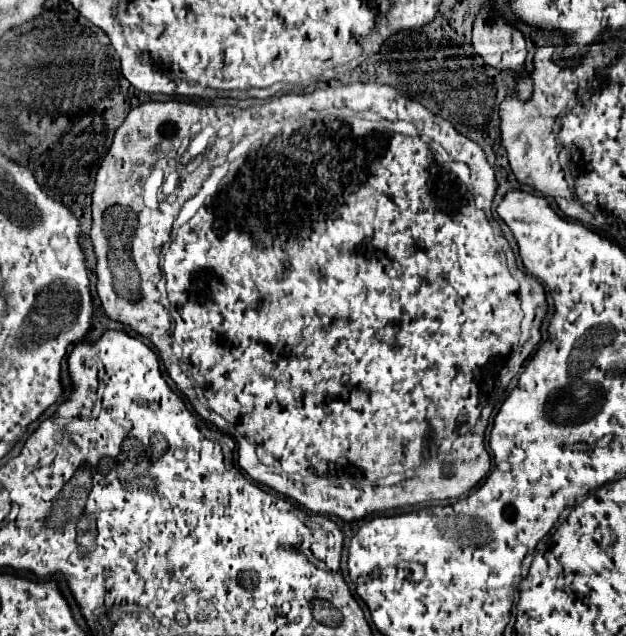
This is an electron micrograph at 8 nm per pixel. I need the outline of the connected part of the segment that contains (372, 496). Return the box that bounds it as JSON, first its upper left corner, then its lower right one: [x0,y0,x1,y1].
[91,55,547,520]

